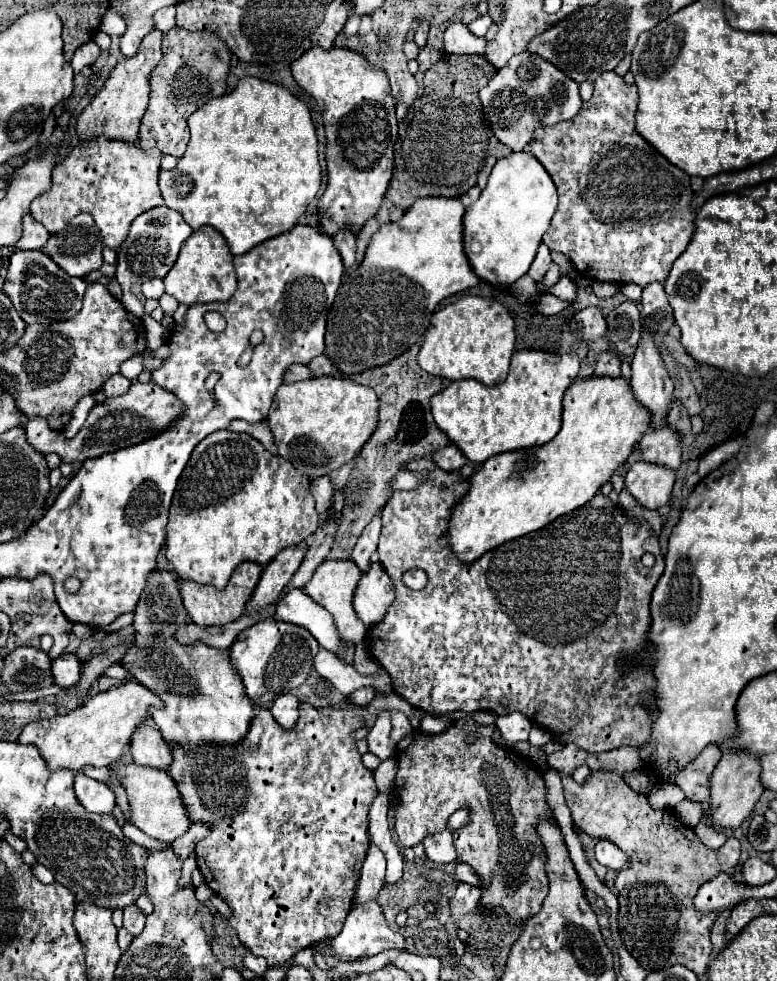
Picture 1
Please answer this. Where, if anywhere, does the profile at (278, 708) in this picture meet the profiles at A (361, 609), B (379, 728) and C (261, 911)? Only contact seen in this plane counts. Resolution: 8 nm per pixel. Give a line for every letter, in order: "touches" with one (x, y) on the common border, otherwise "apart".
A: apart
B: apart
C: touches (281, 724)

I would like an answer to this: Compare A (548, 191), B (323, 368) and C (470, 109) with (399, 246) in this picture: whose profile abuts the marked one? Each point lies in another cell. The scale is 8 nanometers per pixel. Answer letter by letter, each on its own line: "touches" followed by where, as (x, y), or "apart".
A: touches (464, 249)
B: touches (331, 361)
C: touches (430, 197)

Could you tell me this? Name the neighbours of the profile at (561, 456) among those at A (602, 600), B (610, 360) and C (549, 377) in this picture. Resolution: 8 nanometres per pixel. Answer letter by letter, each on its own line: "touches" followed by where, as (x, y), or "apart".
A: touches (503, 542)
B: touches (608, 376)
C: touches (545, 442)

